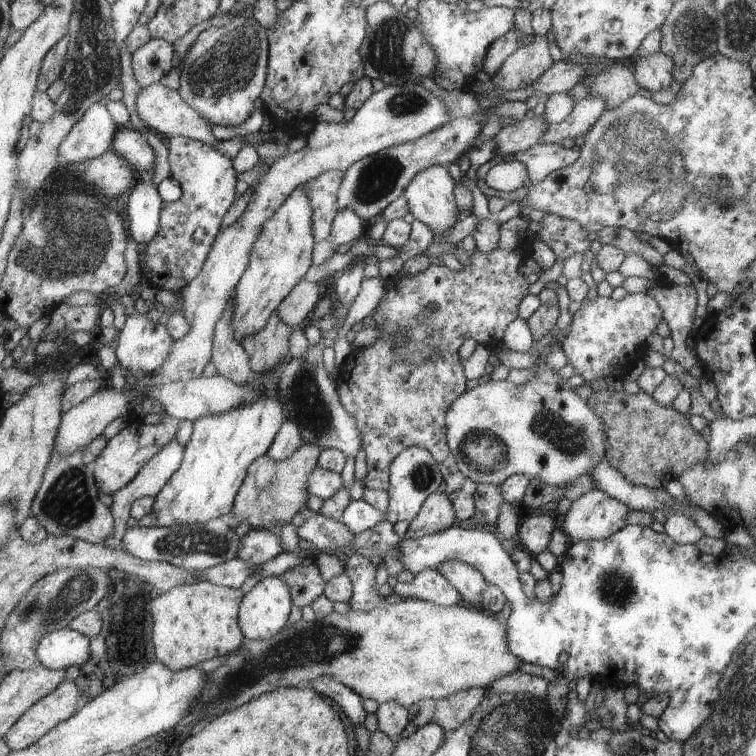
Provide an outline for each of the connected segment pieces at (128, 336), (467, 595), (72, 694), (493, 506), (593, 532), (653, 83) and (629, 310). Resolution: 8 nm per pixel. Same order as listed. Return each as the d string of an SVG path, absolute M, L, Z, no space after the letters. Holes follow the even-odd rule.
M136 311L126 317L116 342L118 364L136 375L154 372L163 366L175 344L166 326L150 320L146 313Z
M447 560L438 566L447 580L456 589L459 589L460 596L464 597L466 605L474 608L482 608L482 596L488 582L473 566L457 560Z
M70 676L63 680L54 691L24 712L19 722L4 736L11 751L21 751L39 742L47 732L71 718L76 712L76 700L80 696L78 686Z
M480 483L476 488L475 515L470 519L462 520L461 527L468 530L486 529L491 532L492 526L498 524L500 506L506 502L502 496L500 485ZM486 526L486 527L484 527Z
M598 489L588 491L578 500L572 501L572 506L564 517L560 517L559 526L574 540L606 540L626 526L626 514L630 514L628 505L614 500L607 492Z
M660 51L650 56L636 54L629 63L641 88L654 93L672 86L674 63L666 54Z
M628 293L622 300L612 297L597 295L593 300L584 299L580 309L572 320L571 330L568 331L566 340L561 344L562 351L566 354L567 362L576 373L584 378L585 382L592 382L598 378L623 378L636 366L638 360L644 360L648 348L647 339L654 334L658 322L662 320L663 310L660 310L659 302L648 293Z

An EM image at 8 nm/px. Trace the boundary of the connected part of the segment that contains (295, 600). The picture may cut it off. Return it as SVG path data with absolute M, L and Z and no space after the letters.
M313 562L292 567L282 574L282 580L291 588L292 604L305 607L323 594L326 582Z

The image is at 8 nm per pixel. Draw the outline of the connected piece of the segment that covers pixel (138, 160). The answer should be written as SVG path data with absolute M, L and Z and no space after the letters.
M129 126L122 127L116 132L111 149L135 166L138 172L152 170L156 164L156 154L152 146L146 142L146 136Z

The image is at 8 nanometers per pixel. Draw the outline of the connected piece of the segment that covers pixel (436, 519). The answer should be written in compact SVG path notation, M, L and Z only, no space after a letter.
M435 492L423 504L419 514L411 520L403 538L417 539L442 532L454 524L457 516L450 497L446 493Z

